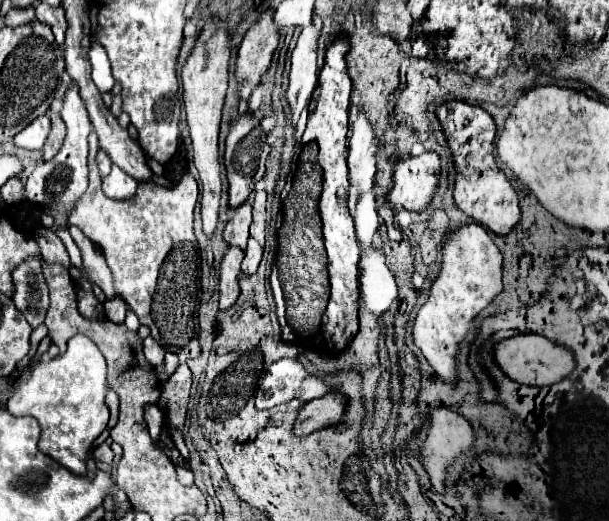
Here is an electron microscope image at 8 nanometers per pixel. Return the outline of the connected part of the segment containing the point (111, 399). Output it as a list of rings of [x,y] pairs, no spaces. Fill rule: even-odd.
[[[109,389],[105,398],[105,402],[110,410],[110,419],[107,428],[112,429],[117,424],[118,421],[119,414],[118,395],[112,389]]]

